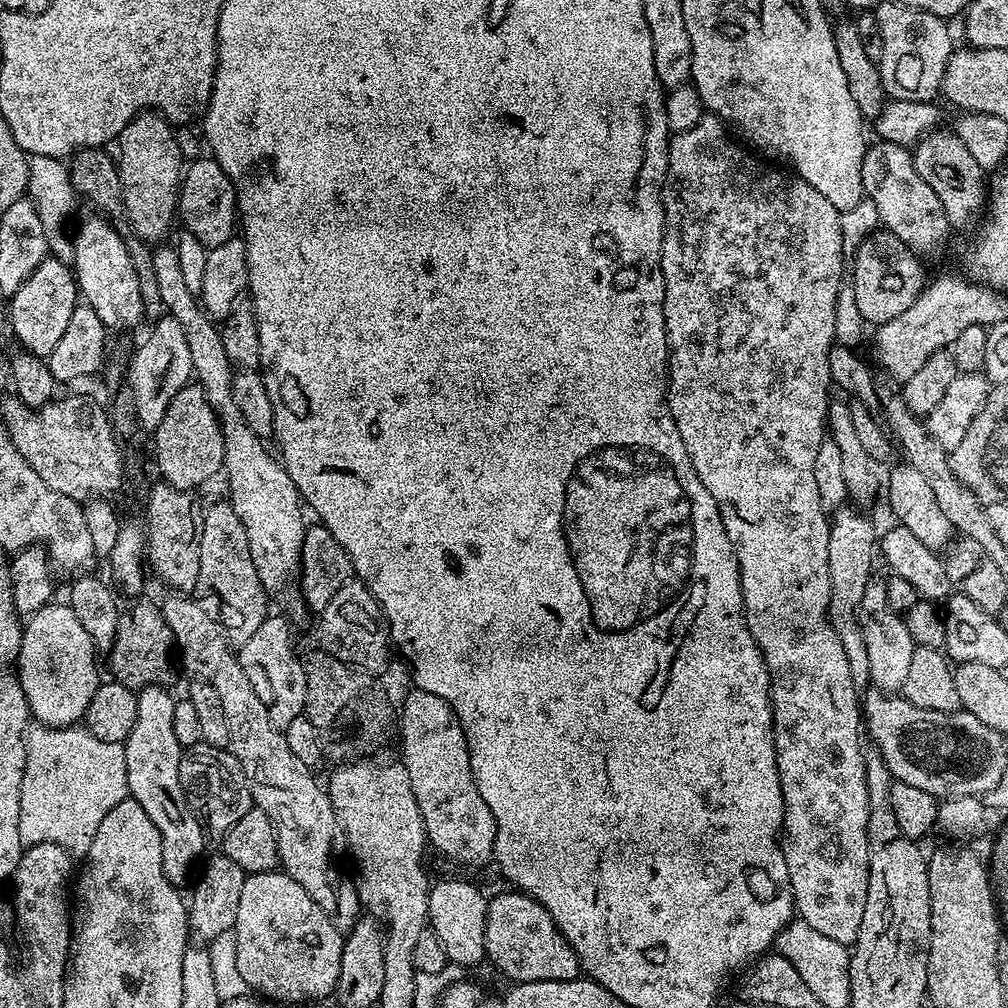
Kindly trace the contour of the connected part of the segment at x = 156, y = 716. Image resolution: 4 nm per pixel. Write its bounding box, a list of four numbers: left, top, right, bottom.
[123,686,206,886]

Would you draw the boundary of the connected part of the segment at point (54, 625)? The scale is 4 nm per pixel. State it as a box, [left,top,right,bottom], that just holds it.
[16,602,102,728]

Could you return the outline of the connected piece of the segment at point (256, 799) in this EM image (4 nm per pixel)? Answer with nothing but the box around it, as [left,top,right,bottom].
[162,594,362,934]

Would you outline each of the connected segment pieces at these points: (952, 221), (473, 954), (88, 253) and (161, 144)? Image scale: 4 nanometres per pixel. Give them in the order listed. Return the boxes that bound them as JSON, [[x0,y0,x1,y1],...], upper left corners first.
[[911,130,989,229],[428,880,488,968],[70,215,145,330],[118,110,186,246]]

